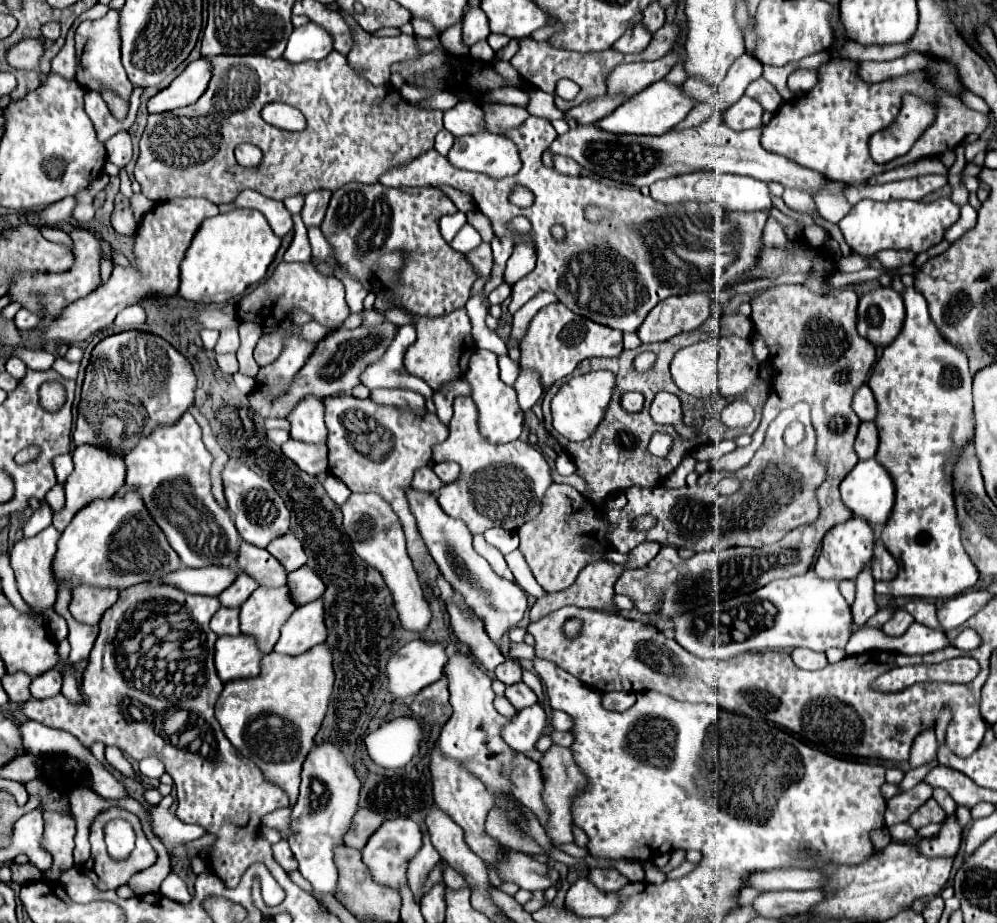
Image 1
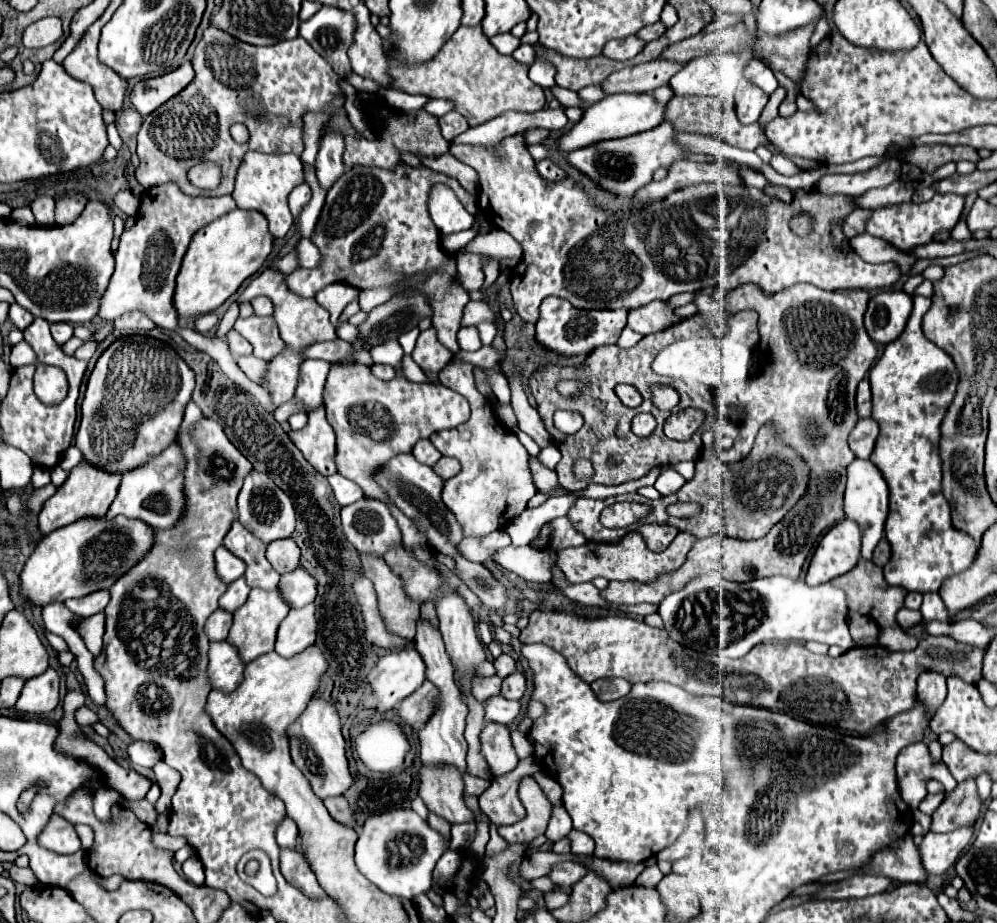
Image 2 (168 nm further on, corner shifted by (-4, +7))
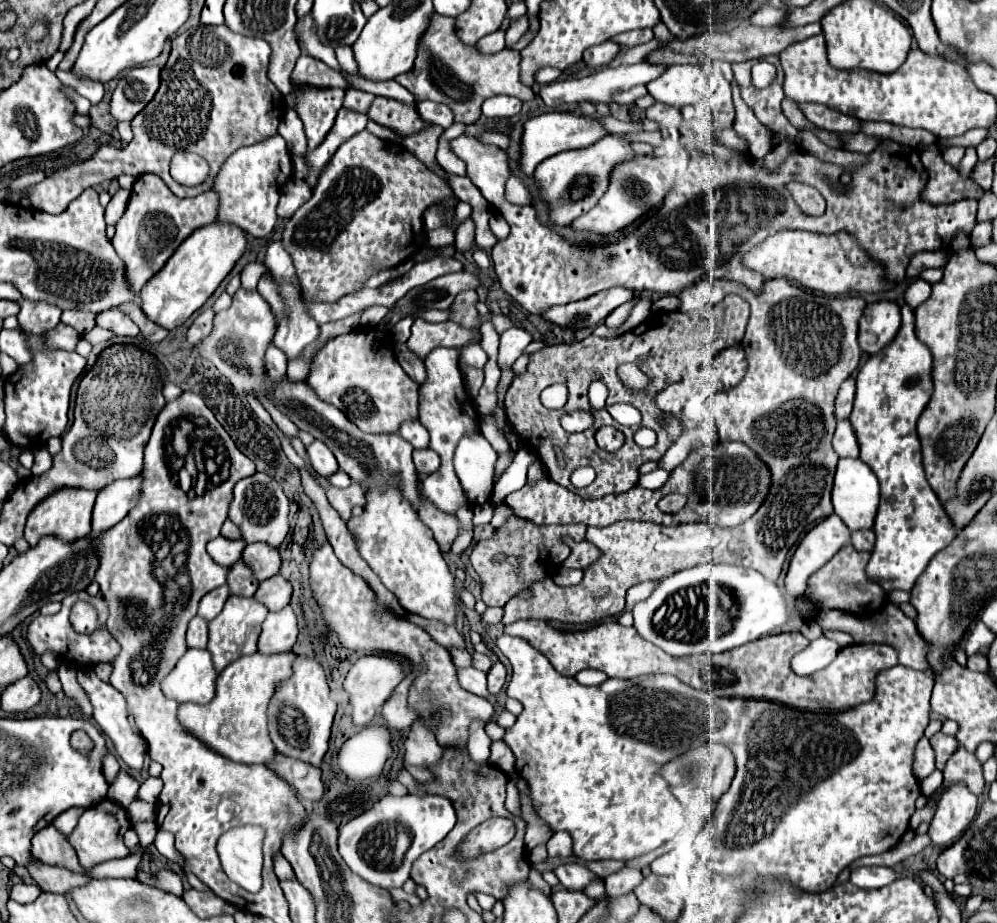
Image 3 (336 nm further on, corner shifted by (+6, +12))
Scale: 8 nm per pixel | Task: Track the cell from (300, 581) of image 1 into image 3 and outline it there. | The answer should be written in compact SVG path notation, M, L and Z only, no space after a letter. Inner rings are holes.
M275 575L275 577L265 579L263 583L259 583L259 589L257 589L257 593L253 597L259 603L263 603L269 611L279 611L285 605L289 605L291 593L293 593L291 583L285 577Z

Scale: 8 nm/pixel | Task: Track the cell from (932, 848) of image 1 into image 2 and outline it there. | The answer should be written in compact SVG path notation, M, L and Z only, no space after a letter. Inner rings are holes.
M975 780L961 782L955 792L947 794L939 810L931 816L931 832L953 832L963 826L971 826L981 810L981 800L975 790Z

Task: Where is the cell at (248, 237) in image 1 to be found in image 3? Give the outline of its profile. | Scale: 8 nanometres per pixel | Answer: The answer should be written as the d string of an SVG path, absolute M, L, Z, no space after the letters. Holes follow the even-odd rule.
M205 225L193 231L163 265L163 269L141 289L141 311L163 329L183 325L219 287L247 247L245 233L233 225Z

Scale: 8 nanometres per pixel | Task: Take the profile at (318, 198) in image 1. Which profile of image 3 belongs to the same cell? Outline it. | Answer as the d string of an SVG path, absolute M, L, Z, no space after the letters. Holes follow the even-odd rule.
M291 87L291 93L285 97L285 103L303 121L309 149L315 149L333 127L337 111L343 105L343 95L345 93L337 87Z

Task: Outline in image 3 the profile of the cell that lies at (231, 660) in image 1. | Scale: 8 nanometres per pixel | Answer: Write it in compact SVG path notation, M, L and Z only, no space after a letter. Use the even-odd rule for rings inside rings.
M189 649L175 669L161 681L165 697L177 703L205 705L215 695L215 677L211 655L207 649Z

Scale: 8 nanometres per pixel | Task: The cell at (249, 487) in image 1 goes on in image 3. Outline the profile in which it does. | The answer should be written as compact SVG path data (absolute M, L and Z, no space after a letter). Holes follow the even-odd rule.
M255 473L247 479L241 479L241 483L235 485L235 495L229 507L229 519L241 529L243 539L247 543L261 541L273 549L279 547L289 531L287 513L289 513L289 499L273 477L265 473Z

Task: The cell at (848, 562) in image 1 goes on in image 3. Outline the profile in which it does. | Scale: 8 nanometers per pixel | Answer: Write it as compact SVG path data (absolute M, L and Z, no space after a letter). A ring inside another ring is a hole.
M829 515L817 523L795 549L787 575L785 591L791 597L803 595L807 579L821 565L825 565L845 543L849 541L849 529L837 515Z

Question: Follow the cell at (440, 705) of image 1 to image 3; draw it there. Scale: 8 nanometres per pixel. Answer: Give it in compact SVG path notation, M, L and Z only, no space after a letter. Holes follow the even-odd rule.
M407 675L393 691L393 695L389 697L389 701L385 701L383 705L383 719L387 721L387 727L389 729L397 729L397 731L405 731L413 725L413 721L417 719L417 715L413 711L409 711L407 707L407 691L409 691L409 685L411 685L413 677Z

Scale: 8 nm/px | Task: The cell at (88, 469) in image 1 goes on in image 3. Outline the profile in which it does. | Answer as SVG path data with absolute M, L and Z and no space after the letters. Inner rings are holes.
M61 489L61 493L53 493L53 497L47 497L27 517L25 539L29 547L35 547L41 537L57 537L63 543L73 543L81 537L87 537L91 533L91 509L93 509L95 497L97 493L85 491L85 489Z

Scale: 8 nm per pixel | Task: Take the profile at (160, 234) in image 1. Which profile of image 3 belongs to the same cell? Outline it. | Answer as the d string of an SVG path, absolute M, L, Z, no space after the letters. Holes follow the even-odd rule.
M141 175L127 203L123 217L117 221L117 233L113 237L113 247L119 257L125 261L127 277L139 297L143 285L167 263L167 259L175 253L175 249L199 227L213 223L217 213L217 195L213 191L201 193L193 199L179 199L171 193L171 189L157 175Z

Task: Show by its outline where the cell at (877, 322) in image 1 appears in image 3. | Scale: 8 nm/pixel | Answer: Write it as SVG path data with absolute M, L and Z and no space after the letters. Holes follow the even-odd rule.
M879 301L867 305L859 321L859 347L861 351L875 355L887 347L901 327L899 307L891 301Z

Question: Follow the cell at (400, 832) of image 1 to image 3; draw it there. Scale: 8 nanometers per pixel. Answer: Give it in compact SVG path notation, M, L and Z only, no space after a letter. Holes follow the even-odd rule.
M385 795L369 811L339 829L339 855L347 867L377 887L401 887L409 879L413 861L435 847L455 825L449 799L437 795Z

